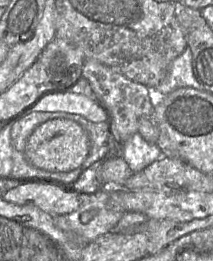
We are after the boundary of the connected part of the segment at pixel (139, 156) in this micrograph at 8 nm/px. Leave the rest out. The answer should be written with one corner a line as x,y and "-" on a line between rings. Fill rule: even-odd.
137,132
120,145
120,156
124,158
132,172
135,173
142,171
163,155
156,144
147,142

